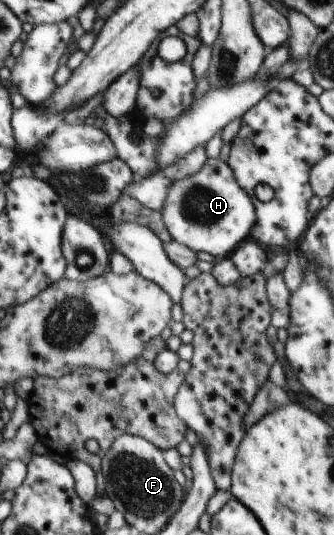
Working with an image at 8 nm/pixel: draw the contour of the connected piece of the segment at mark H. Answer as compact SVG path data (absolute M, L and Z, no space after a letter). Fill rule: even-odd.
M220 157L207 158L201 171L173 182L161 212L173 240L217 259L230 256L242 241L250 237L251 228L256 223L251 196L239 187L231 167Z

